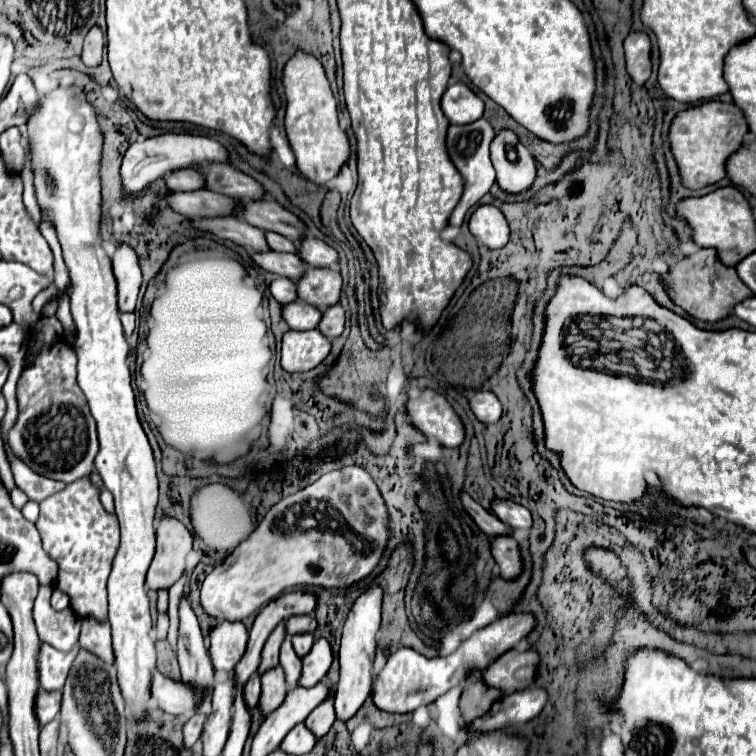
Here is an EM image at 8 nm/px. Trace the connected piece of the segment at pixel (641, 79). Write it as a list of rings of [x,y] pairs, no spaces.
[[[632,32],[624,40],[626,68],[636,84],[644,84],[652,74],[652,44],[646,32]]]

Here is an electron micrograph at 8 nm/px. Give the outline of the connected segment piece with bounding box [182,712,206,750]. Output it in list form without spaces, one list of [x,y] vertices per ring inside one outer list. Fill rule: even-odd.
[[[196,712],[196,714],[184,724],[184,728],[182,728],[182,732],[184,732],[184,748],[190,750],[190,748],[194,746],[194,742],[200,738],[204,720],[206,720],[206,716],[200,714],[200,712]]]

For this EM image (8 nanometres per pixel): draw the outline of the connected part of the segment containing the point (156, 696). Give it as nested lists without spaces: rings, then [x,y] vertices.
[[[158,670],[152,672],[152,688],[150,688],[150,698],[156,702],[156,706],[162,710],[162,712],[168,712],[168,714],[194,714],[196,712],[196,702],[202,702],[202,700],[196,700],[200,698],[196,690],[192,690],[192,686],[184,684],[184,682],[174,682],[170,680],[168,676],[160,674]]]

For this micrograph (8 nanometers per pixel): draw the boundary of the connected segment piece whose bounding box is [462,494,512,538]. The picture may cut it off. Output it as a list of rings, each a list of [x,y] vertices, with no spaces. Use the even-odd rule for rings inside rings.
[[[462,494],[462,504],[466,508],[466,512],[474,518],[474,522],[478,524],[478,528],[490,536],[490,538],[496,538],[496,536],[502,536],[502,534],[512,534],[512,528],[508,528],[504,522],[500,522],[492,512],[488,512],[486,508],[482,508],[474,498],[470,498],[468,494]]]

